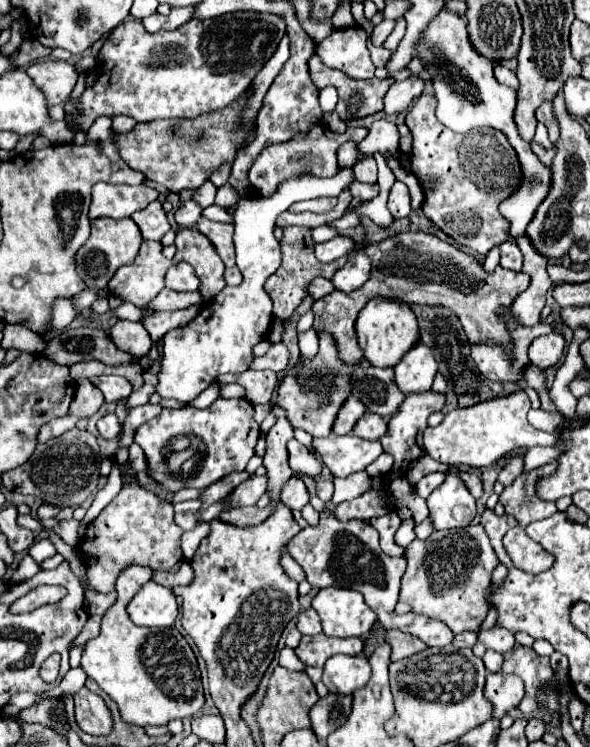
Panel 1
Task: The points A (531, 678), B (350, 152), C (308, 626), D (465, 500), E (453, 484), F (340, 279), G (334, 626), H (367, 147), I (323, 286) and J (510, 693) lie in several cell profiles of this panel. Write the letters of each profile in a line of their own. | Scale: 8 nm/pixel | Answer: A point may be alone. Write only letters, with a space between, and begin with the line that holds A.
A
B
C
D E
F
G
H
I
J

